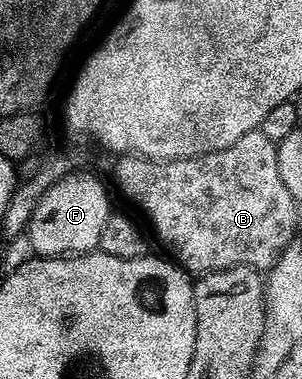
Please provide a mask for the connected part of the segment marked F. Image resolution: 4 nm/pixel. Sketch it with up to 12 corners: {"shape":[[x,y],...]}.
{"shape":[[66,174],[26,233],[41,258],[90,254],[113,213],[95,174]]}

